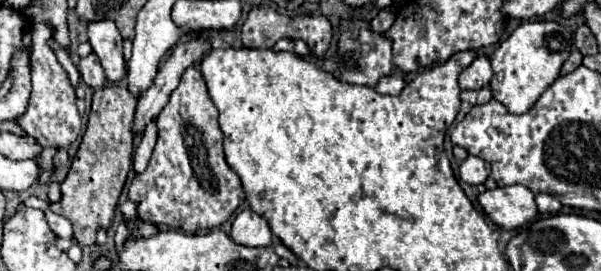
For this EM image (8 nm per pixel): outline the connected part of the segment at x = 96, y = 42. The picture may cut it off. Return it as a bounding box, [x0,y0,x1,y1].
[88,19,126,83]

